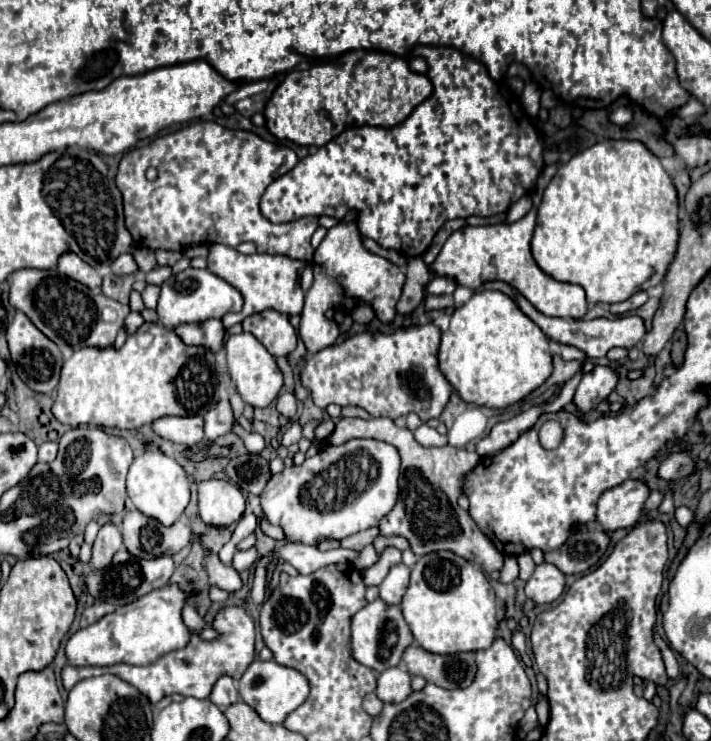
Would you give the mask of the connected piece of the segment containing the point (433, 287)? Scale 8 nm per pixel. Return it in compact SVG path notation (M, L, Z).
M434 277L428 285L426 285L426 291L432 293L432 295L442 295L442 293L454 293L456 289L456 281L450 279L450 277Z

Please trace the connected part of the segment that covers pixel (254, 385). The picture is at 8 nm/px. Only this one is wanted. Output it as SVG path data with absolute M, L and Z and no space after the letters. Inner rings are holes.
M252 333L230 335L230 339L226 341L226 357L228 357L230 377L244 403L252 407L268 407L278 397L278 391L282 387L282 371L278 369L276 359Z

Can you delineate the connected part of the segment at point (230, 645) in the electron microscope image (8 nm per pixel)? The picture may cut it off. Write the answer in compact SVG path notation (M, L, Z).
M224 607L214 621L214 629L220 633L220 637L216 641L204 641L196 633L192 633L192 639L184 649L172 651L144 667L126 665L126 663L116 663L110 667L66 665L62 669L62 685L66 691L70 691L80 679L112 673L112 675L118 675L120 679L128 681L130 685L134 685L140 693L144 693L152 701L152 705L172 693L180 693L184 697L206 699L220 675L230 675L234 679L240 679L242 673L246 671L246 667L254 661L254 621L242 607Z

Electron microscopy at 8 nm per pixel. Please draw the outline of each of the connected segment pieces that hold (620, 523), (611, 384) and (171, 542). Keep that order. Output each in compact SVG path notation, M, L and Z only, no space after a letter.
M626 479L624 483L608 489L598 499L596 521L604 531L616 531L632 527L644 509L644 503L650 495L646 481Z
M596 365L592 371L584 373L576 395L574 403L582 413L588 413L598 407L600 401L608 399L608 395L614 391L618 385L618 371L614 371L608 365Z
M134 509L124 515L122 535L126 549L134 557L156 559L184 549L184 545L192 541L194 531L190 525L180 521L176 521L172 527L164 527L160 521Z

